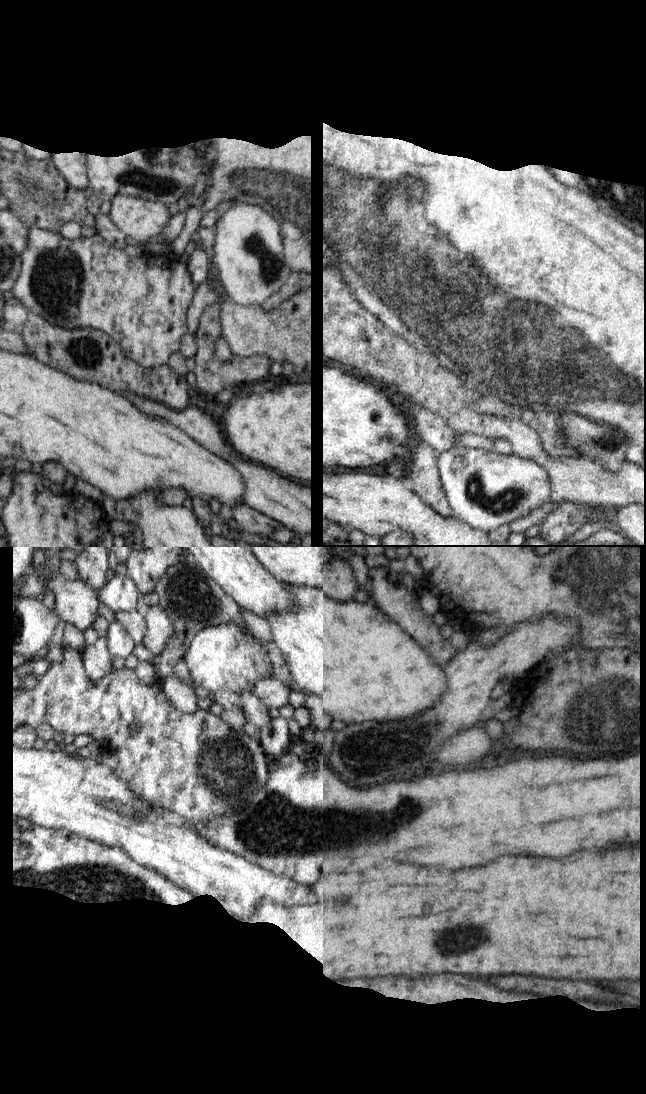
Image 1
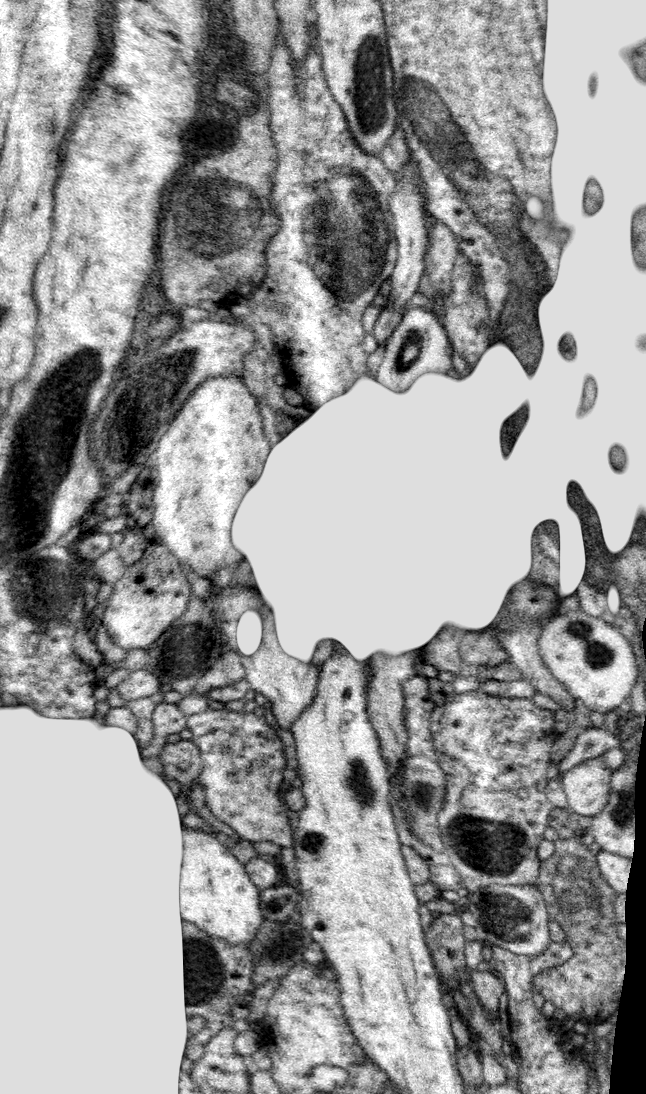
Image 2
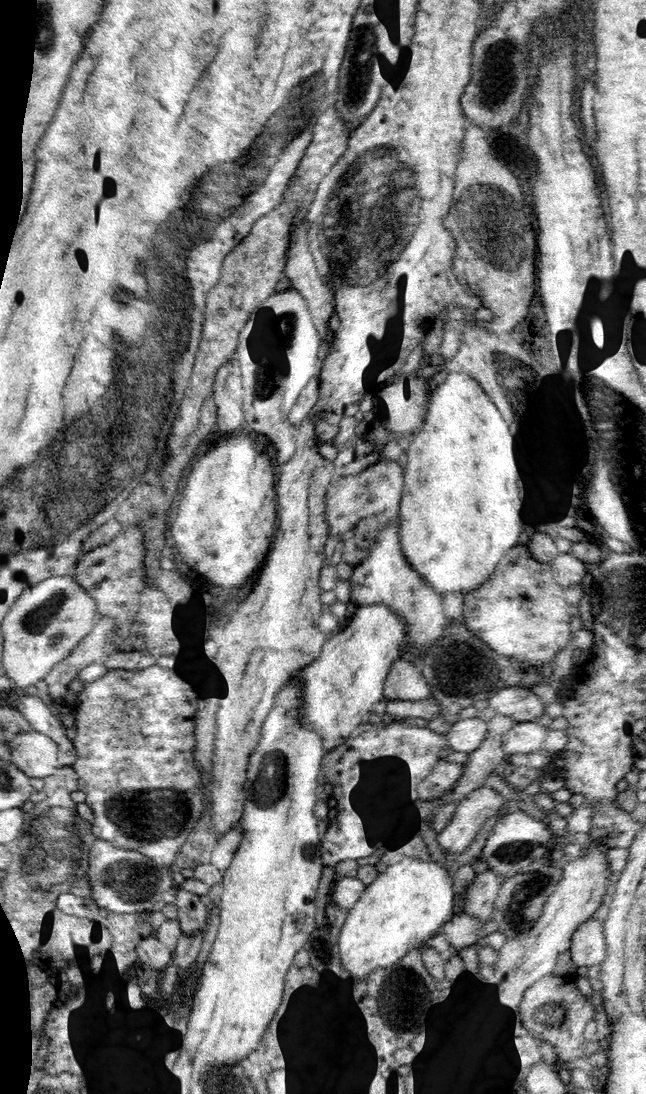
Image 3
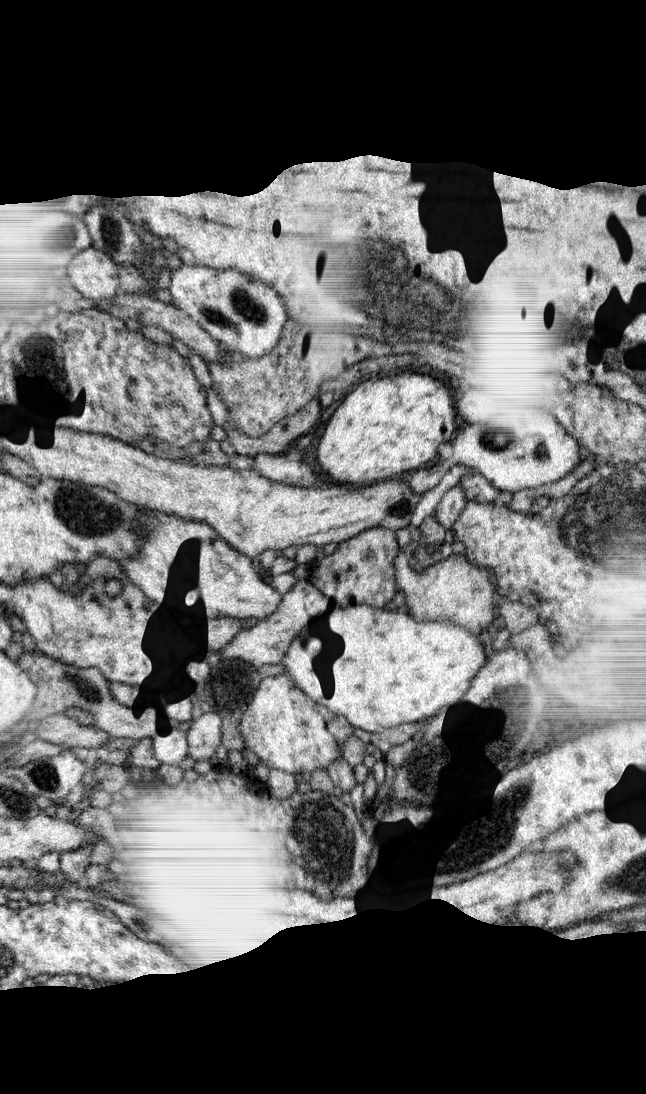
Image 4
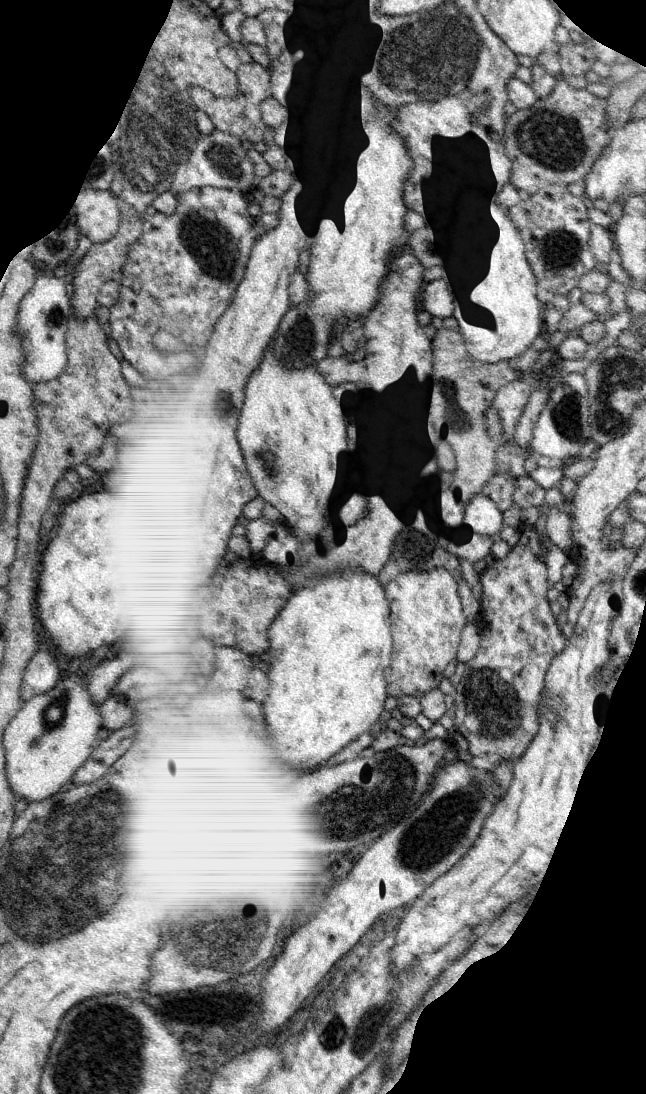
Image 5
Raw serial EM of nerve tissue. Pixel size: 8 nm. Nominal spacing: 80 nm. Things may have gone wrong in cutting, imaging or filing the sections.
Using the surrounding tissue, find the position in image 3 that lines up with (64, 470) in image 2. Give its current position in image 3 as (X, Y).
(615, 483)

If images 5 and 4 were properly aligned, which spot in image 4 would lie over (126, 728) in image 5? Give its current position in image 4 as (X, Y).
(497, 507)

